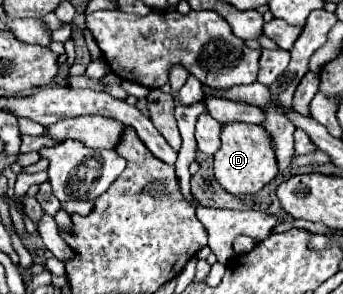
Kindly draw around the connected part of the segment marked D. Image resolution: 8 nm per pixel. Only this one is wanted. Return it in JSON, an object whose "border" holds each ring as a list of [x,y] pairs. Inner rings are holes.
{"border":[[[226,123],[222,129],[222,147],[214,155],[214,175],[218,183],[234,193],[258,193],[268,181],[272,181],[278,175],[278,163],[276,153],[272,151],[268,131],[264,131],[260,125],[248,125],[248,123]]]}

